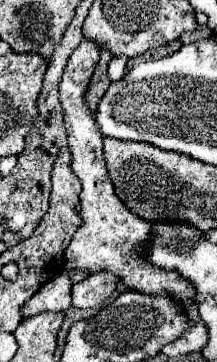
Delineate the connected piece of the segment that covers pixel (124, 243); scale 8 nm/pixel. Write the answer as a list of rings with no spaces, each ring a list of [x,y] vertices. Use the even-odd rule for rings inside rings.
[[[83,40],[71,54],[61,84],[61,106],[65,110],[65,124],[69,134],[69,148],[71,148],[71,168],[81,180],[81,226],[77,228],[71,244],[65,250],[65,264],[61,272],[51,278],[47,284],[41,286],[39,292],[33,294],[23,306],[23,318],[39,314],[39,312],[65,312],[71,308],[71,272],[73,270],[85,270],[89,274],[95,274],[99,270],[107,270],[121,278],[121,282],[129,290],[137,290],[141,294],[155,294],[155,298],[169,298],[179,308],[187,308],[197,302],[197,290],[187,278],[179,278],[181,274],[177,270],[165,270],[159,266],[153,266],[147,262],[147,246],[151,242],[151,224],[143,222],[139,216],[131,214],[127,206],[115,196],[113,184],[107,176],[107,168],[103,162],[103,138],[99,138],[95,130],[95,118],[89,112],[89,108],[83,102],[83,92],[87,90],[87,82],[99,62],[99,48],[93,42]]]

